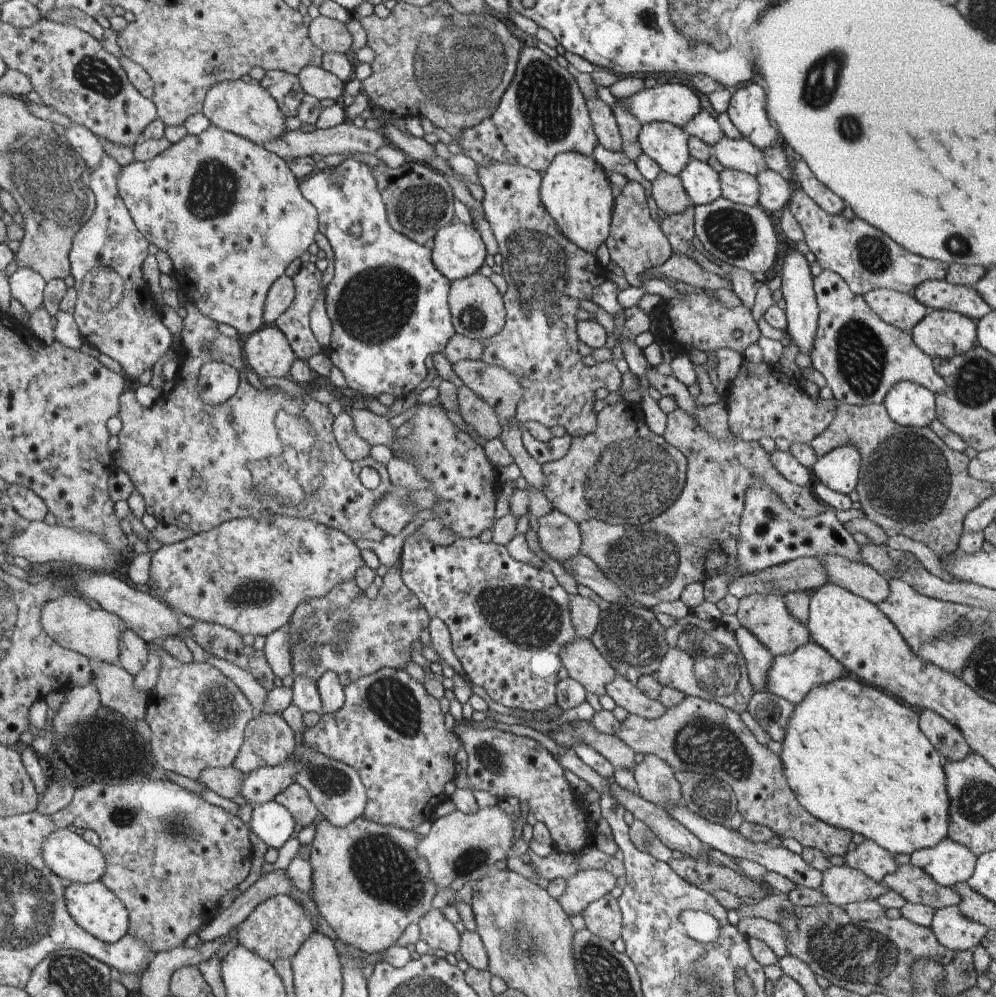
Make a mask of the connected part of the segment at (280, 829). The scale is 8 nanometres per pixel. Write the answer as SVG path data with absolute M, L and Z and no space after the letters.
M276 800L254 807L249 823L258 838L278 849L290 840L296 828L293 814Z

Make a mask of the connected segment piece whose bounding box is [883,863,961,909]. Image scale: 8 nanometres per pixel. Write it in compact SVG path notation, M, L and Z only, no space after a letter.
M911 863L897 865L897 870L884 877L883 883L907 902L922 903L933 909L958 905L961 896L953 887L938 884L924 869Z

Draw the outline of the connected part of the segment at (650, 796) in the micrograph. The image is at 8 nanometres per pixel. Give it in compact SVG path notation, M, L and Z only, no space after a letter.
M644 755L644 759L633 768L633 775L639 788L639 795L652 802L652 804L669 810L674 805L682 805L681 786L676 780L674 768L672 768L665 760L654 755Z

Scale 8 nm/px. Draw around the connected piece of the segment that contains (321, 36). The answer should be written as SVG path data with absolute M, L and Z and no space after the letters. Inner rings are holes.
M324 15L312 19L308 28L311 40L323 49L324 53L348 53L353 45L353 36L347 23Z

